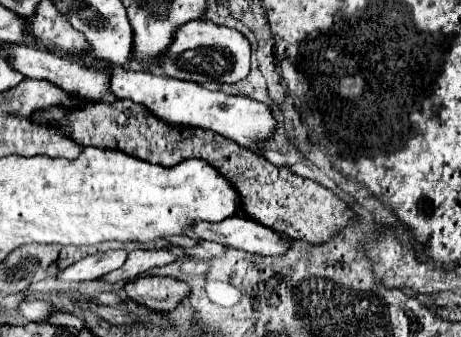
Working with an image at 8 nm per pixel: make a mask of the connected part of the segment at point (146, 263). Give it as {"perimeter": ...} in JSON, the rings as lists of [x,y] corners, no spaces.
{"perimeter":[[[160,247],[160,249],[136,249],[128,253],[126,263],[104,275],[102,279],[106,279],[108,283],[118,283],[118,281],[132,281],[136,277],[140,277],[142,273],[146,273],[152,267],[162,267],[168,263],[174,263],[178,257],[172,255],[172,251],[168,247]]]}

